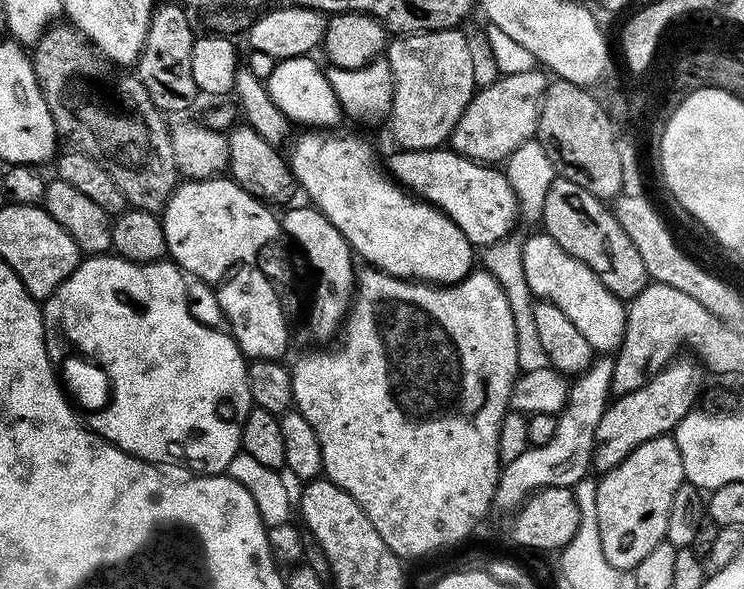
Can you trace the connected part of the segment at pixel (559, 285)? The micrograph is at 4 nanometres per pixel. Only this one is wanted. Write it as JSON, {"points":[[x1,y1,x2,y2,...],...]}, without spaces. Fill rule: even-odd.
{"points":[[546,234,539,235,530,237,528,241,525,239,522,244,522,270,526,270,526,282,530,286,533,297,548,300,554,306,558,306,558,310,562,310,562,314,566,314,566,318,570,318,570,322,574,322,574,327,585,336,586,342,590,342,590,346,597,353,615,353,624,337,626,308,620,297,614,295,610,290,606,290,606,286,600,281,598,274,594,274,594,270,590,270,590,266,578,262,578,258,566,254,566,250,562,250,562,246,558,246,558,242,554,242,554,238,550,238]]}

